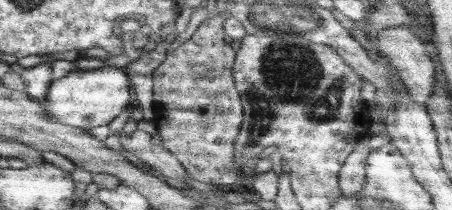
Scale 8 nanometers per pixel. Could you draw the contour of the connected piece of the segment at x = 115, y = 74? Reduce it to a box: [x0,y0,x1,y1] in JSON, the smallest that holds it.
[41,67,130,130]

